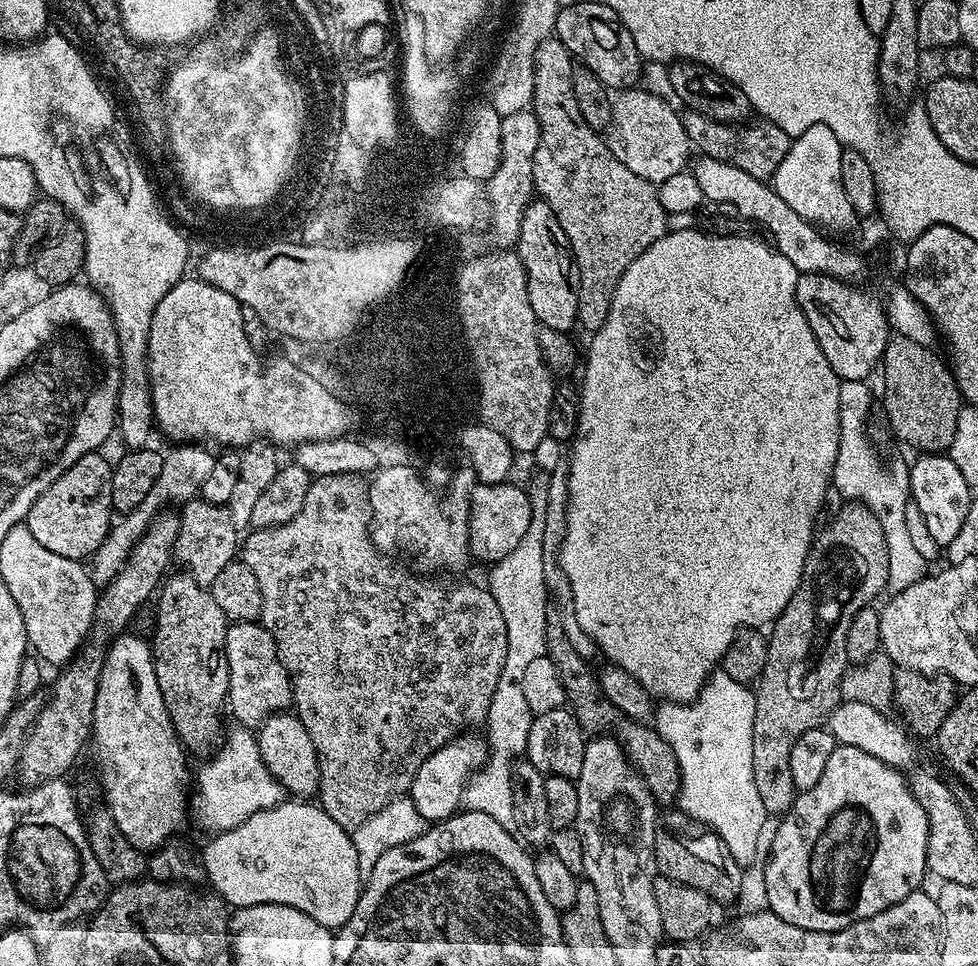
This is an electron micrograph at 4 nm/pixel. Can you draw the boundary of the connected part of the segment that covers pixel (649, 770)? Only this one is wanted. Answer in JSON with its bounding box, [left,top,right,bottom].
[544,606,680,806]

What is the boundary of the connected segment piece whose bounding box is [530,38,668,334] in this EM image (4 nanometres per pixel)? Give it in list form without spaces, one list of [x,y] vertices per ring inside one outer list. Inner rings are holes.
[[[549,38],[540,45],[539,52],[536,54],[536,65],[534,66],[536,77],[534,78],[534,92],[530,105],[531,111],[535,113],[538,120],[538,126],[541,128],[541,140],[538,142],[537,153],[534,154],[533,160],[533,182],[535,184],[535,195],[539,199],[545,200],[550,206],[550,210],[554,210],[554,218],[558,218],[558,226],[562,226],[562,230],[568,239],[568,244],[572,247],[572,256],[576,259],[576,270],[580,273],[580,301],[578,302],[576,319],[579,327],[581,329],[584,327],[585,333],[591,334],[600,329],[602,322],[606,322],[606,314],[610,312],[612,295],[622,278],[622,274],[630,266],[630,262],[634,262],[634,258],[638,258],[638,254],[642,254],[642,250],[646,250],[655,240],[662,238],[664,233],[668,231],[668,213],[665,212],[660,201],[657,185],[651,184],[648,180],[638,178],[638,174],[632,173],[631,170],[626,170],[626,166],[622,166],[622,162],[618,162],[618,158],[614,158],[614,154],[609,150],[605,137],[601,133],[594,131],[586,122],[586,118],[582,118],[582,110],[578,110],[578,102],[574,98],[573,67],[572,56],[560,40]]]

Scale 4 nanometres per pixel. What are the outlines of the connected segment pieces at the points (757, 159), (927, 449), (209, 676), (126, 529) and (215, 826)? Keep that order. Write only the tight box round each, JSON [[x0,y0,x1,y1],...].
[[682,111,793,181],[882,335,962,454],[150,570,230,753],[90,442,216,585],[190,726,285,834]]

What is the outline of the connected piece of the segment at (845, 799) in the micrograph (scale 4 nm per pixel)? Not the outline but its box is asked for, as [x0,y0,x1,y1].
[764,744,928,932]

